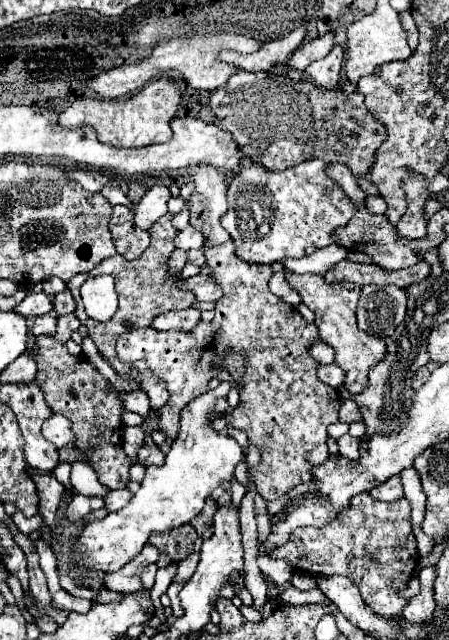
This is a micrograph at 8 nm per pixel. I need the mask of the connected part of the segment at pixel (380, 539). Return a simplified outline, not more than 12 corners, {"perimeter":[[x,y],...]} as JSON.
{"perimeter":[[358,493],[332,523],[270,557],[344,575],[400,615],[418,565],[406,499]]}

